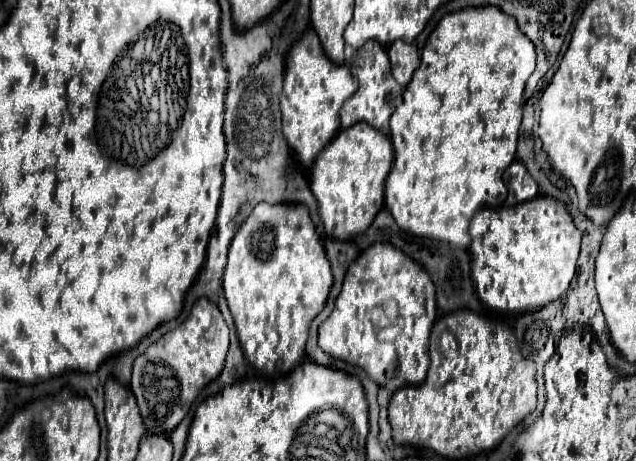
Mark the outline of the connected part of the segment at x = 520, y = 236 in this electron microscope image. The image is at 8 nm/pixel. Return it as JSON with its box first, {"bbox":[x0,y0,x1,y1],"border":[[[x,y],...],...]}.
{"bbox":[471,195,581,313],"border":[[[539,195],[535,199],[517,203],[513,207],[479,209],[471,219],[471,269],[479,299],[483,305],[499,311],[527,313],[541,309],[551,301],[557,301],[567,289],[577,271],[577,257],[581,245],[581,233],[573,225],[573,219],[565,205],[553,197]]]}

